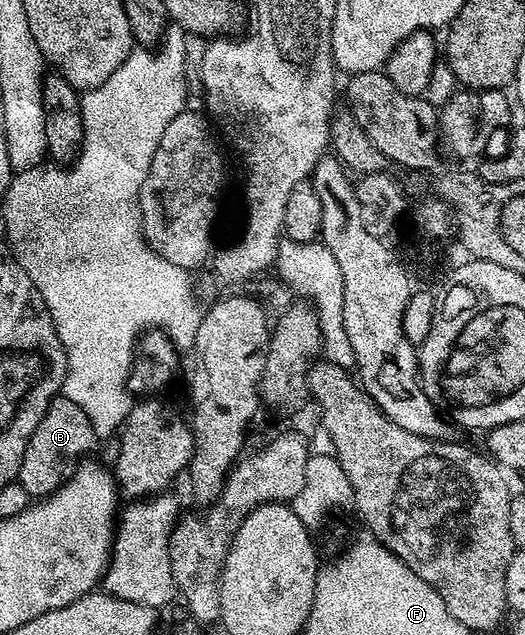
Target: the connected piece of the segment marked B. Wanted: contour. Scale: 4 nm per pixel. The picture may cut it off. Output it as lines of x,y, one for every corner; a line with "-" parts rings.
63,396
53,398
50,408
46,408
46,416
38,420
38,428
34,428
30,444
26,444
18,479
20,486
26,488
29,499
47,498
63,482
68,481
81,459
91,455
88,453
96,445
98,439
94,428
90,428
90,420
86,420
86,412
82,412
82,408
74,404
74,400

